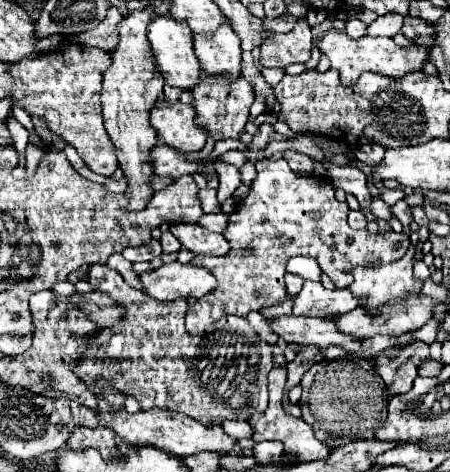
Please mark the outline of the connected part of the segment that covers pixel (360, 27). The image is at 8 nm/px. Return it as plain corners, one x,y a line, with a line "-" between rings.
348,20
348,26
346,26
346,32
352,36
352,38
360,38
366,34
366,24
362,20

